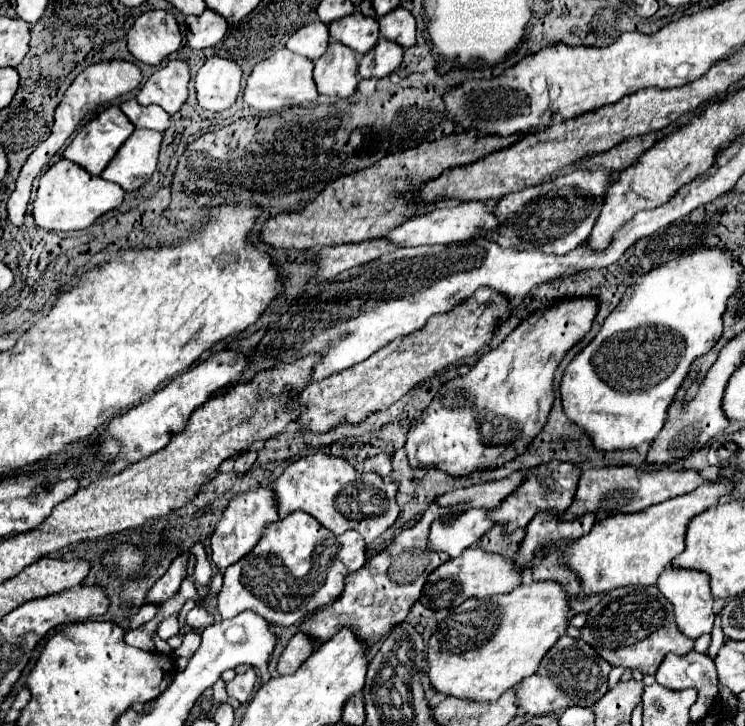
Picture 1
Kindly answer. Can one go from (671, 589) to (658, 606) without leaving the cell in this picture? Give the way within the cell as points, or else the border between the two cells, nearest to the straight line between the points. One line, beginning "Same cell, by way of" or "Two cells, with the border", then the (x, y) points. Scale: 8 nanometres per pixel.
Two cells, with the border (656, 585), (661, 594), (670, 602), (670, 605), (673, 605), (673, 614), (677, 628), (687, 638), (690, 638), (690, 641), (694, 641)

